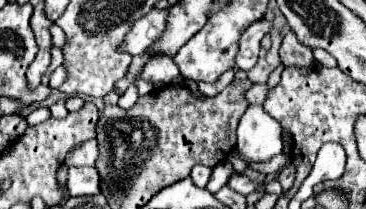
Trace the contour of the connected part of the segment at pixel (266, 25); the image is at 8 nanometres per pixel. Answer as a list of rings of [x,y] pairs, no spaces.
[[[258,20],[254,22],[240,40],[240,50],[236,56],[236,68],[240,70],[250,70],[256,66],[258,60],[258,52],[260,52],[260,40],[272,30],[272,24],[268,20]]]

